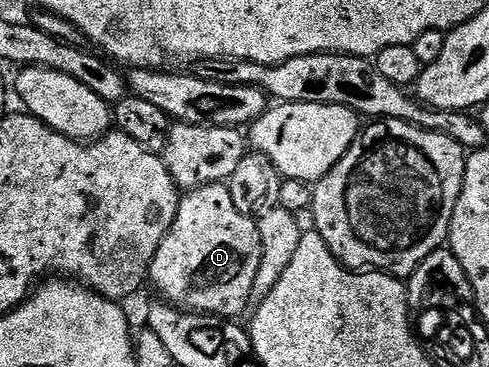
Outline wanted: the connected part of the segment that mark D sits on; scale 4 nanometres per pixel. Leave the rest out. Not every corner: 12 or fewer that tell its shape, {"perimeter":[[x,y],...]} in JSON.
{"perimeter":[[226,184],[179,198],[150,284],[192,315],[252,304],[261,231]]}

